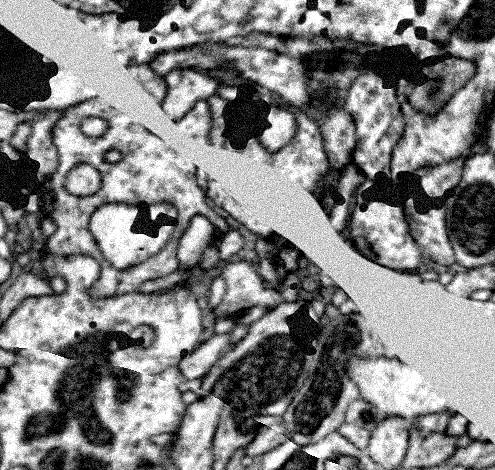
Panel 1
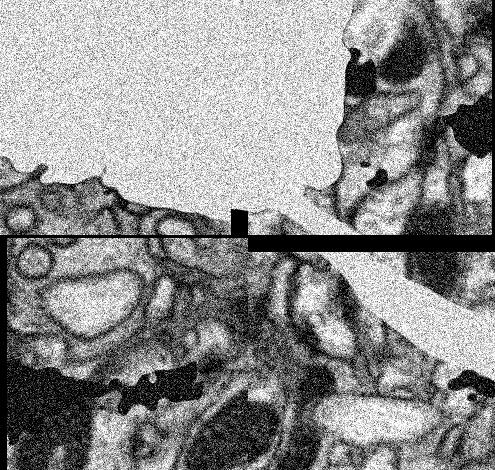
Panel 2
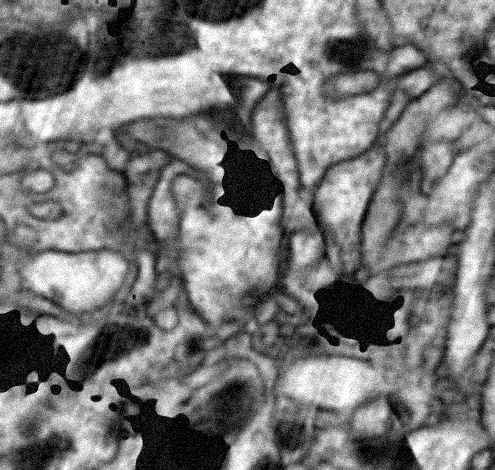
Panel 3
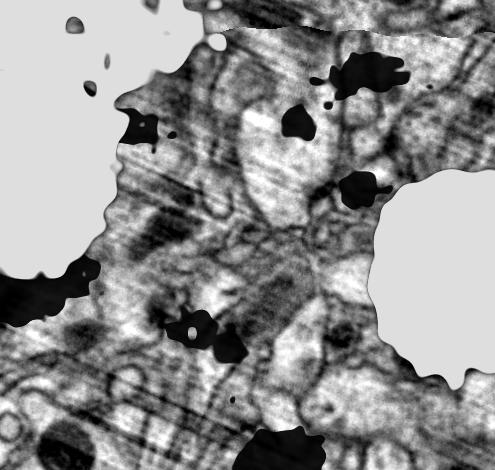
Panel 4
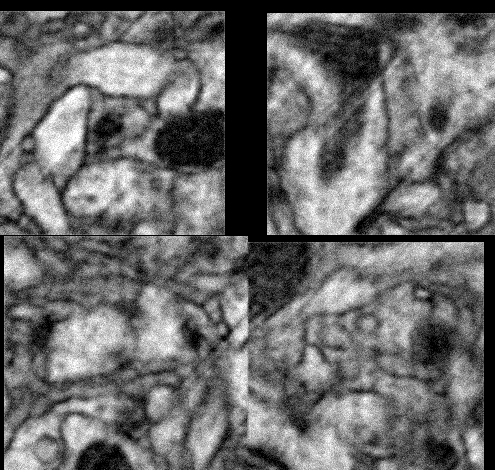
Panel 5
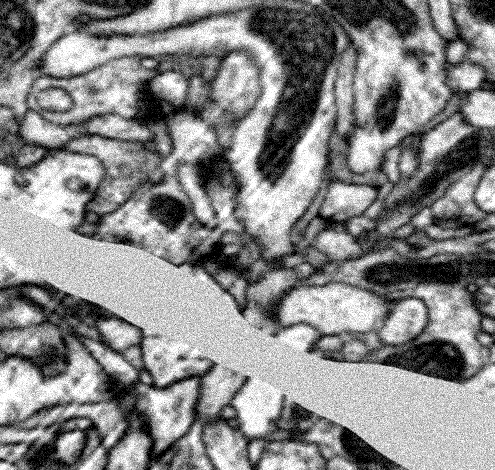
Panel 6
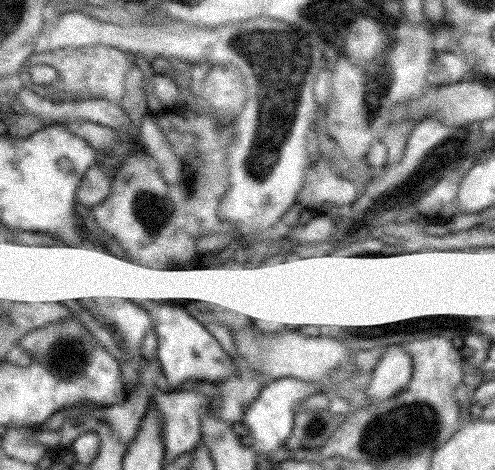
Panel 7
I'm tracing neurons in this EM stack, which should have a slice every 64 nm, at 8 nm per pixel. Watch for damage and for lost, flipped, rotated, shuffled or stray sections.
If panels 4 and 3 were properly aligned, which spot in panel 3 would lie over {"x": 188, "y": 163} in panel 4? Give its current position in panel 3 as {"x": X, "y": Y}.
{"x": 131, "y": 277}

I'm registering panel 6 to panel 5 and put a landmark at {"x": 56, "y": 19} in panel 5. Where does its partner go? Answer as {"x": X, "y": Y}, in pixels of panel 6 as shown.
{"x": 280, "y": 255}

